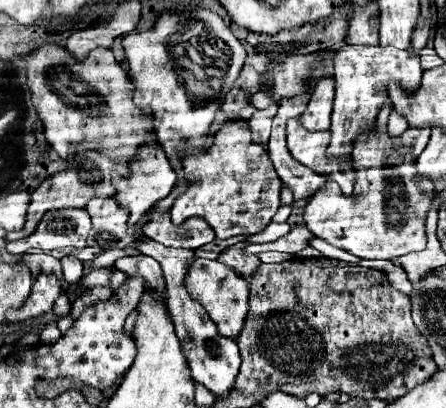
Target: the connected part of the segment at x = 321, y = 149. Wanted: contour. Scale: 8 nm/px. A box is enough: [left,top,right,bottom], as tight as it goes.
[288,120,352,174]

